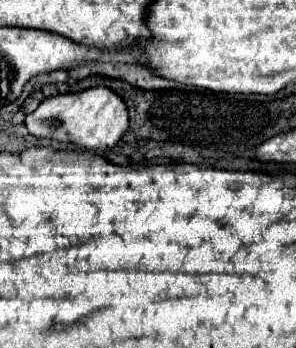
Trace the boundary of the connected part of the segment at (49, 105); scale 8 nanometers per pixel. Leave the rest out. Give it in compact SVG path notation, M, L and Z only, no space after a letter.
M91 87L81 93L65 93L45 97L39 107L25 115L25 127L35 137L47 137L61 143L75 143L87 151L105 153L113 149L127 131L127 105L109 87Z

